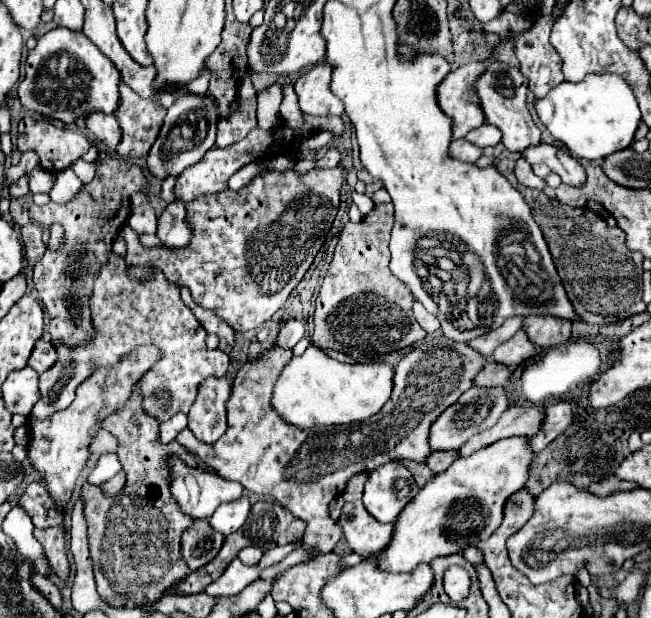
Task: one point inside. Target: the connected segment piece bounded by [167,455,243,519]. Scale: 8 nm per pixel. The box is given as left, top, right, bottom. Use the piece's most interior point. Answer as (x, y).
(198, 491)

